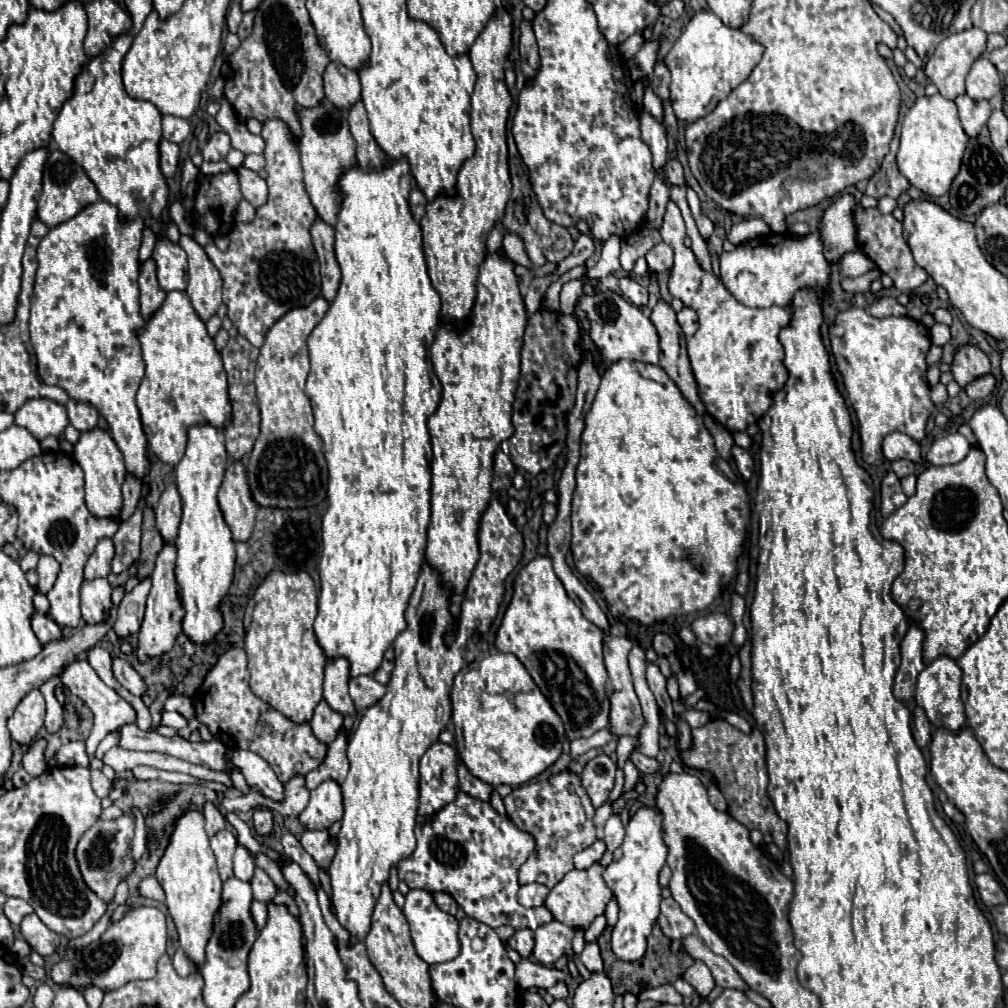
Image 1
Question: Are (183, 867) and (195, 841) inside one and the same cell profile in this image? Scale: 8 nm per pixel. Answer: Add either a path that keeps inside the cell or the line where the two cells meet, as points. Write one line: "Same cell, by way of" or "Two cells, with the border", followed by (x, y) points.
Same cell, by way of (192, 856)

